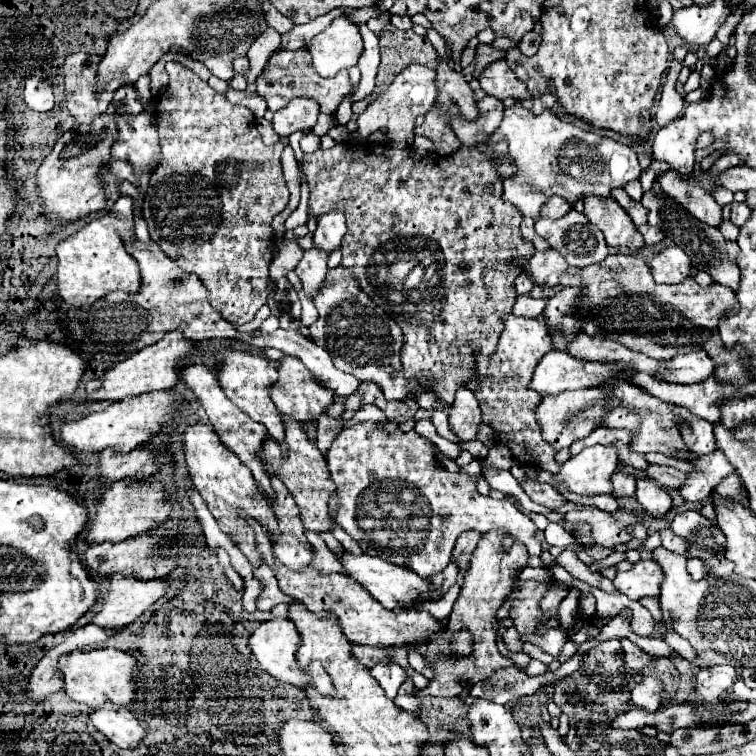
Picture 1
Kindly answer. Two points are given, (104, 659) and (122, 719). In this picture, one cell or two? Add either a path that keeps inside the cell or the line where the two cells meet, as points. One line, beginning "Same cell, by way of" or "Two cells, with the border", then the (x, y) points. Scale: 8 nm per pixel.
Two cells, with the border (93, 709), (98, 709), (106, 700), (112, 701), (115, 707), (128, 707)

